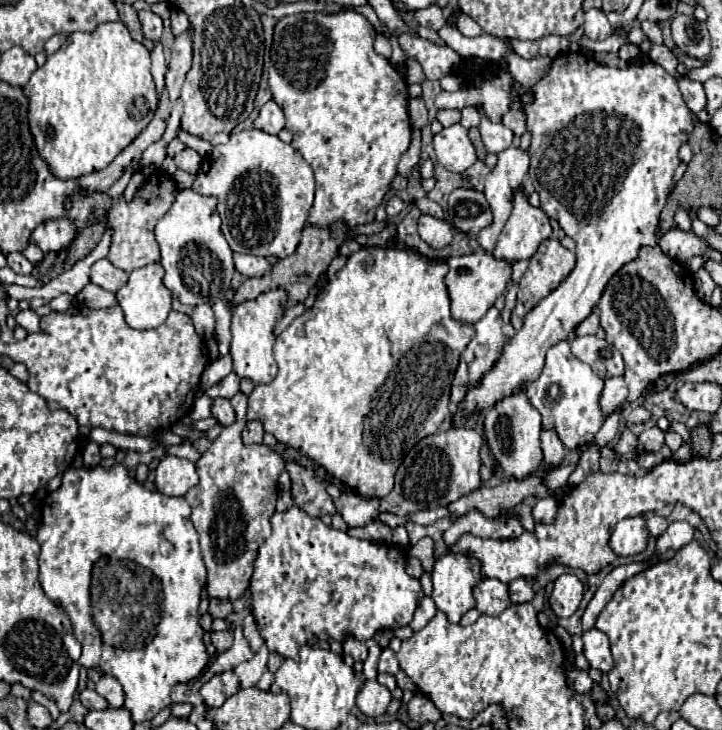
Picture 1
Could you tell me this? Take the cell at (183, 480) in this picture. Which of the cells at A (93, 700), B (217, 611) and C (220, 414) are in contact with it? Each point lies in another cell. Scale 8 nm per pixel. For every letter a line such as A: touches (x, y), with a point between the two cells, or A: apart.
A: apart
B: apart
C: apart

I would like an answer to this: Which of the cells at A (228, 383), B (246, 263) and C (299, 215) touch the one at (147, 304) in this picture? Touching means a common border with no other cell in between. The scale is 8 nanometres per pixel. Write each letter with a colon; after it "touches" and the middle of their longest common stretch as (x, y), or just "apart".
A: apart
B: apart
C: apart

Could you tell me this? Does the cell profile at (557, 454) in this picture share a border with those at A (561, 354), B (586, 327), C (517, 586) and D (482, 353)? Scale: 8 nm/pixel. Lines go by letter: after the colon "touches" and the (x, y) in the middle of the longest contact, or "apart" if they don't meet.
A: touches (558, 436)
B: apart
C: apart
D: apart

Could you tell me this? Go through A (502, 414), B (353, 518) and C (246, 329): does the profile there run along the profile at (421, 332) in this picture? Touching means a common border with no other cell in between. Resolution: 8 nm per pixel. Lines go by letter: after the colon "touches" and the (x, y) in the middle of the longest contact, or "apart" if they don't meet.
A: apart
B: touches (363, 495)
C: touches (276, 364)

